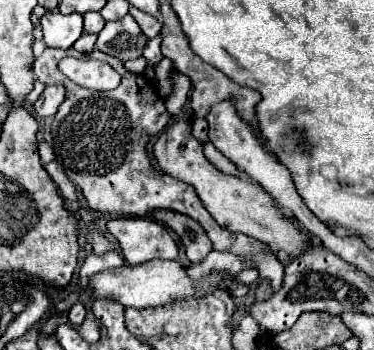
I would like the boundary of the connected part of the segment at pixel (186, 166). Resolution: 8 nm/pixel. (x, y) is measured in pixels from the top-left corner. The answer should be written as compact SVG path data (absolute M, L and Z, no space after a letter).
M171 71L171 95L165 97L165 109L169 111L169 117L171 117L173 123L167 125L167 129L163 129L159 133L159 137L153 145L153 155L155 155L155 161L157 161L159 169L163 173L173 175L175 179L181 179L181 181L189 183L191 187L195 187L199 199L203 201L207 211L213 215L213 219L221 227L229 229L231 233L243 233L243 235L249 235L253 239L259 239L261 243L267 243L271 247L271 251L283 249L291 257L299 255L305 249L305 243L309 241L309 235L299 229L297 221L287 217L275 205L275 199L271 195L267 195L265 189L259 183L251 183L247 179L225 175L211 161L205 159L203 147L191 135L189 123L185 119L179 119L181 109L187 101L189 89L191 89L189 77L179 73L179 71Z

